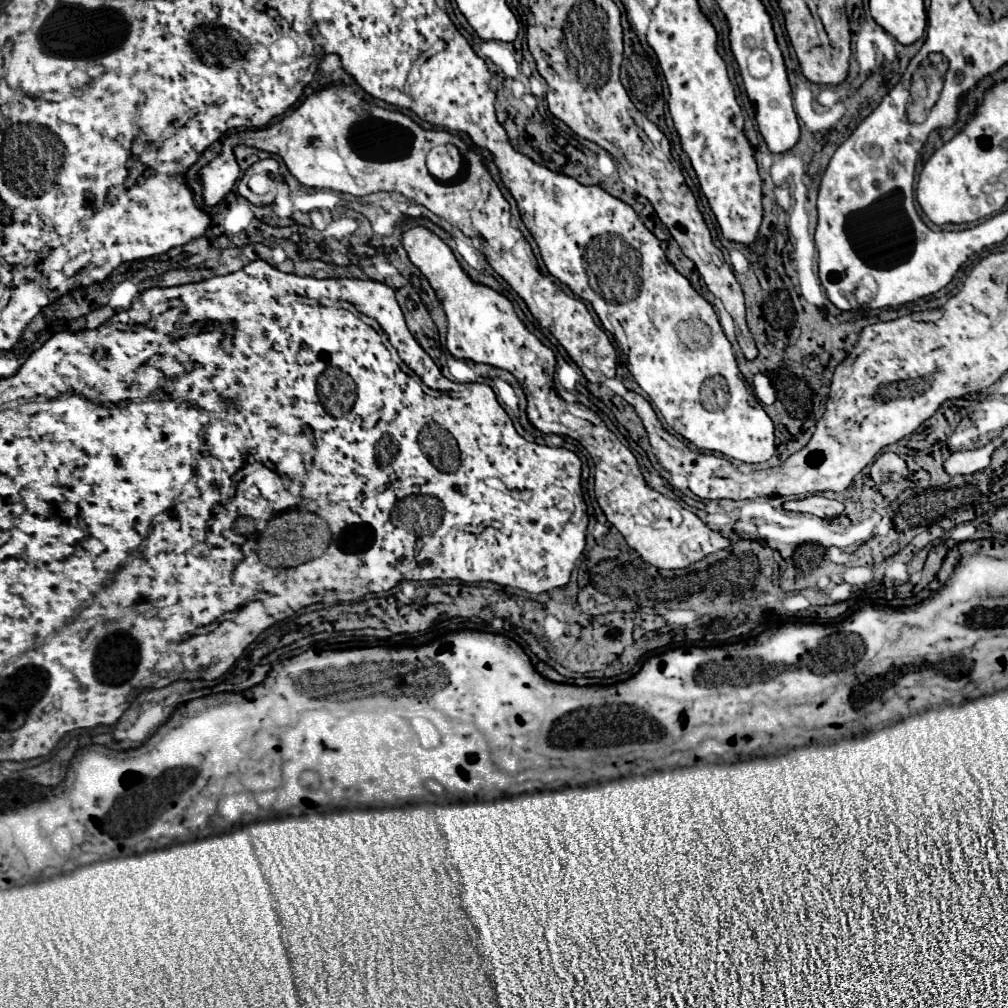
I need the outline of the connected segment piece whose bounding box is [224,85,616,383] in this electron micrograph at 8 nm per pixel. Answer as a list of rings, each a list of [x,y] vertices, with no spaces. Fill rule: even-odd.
[[[334,85],[308,97],[280,123],[258,131],[236,133],[224,143],[244,143],[258,149],[262,147],[264,151],[274,151],[276,147],[276,153],[286,163],[288,171],[304,187],[330,189],[354,197],[364,197],[376,191],[398,191],[418,205],[424,205],[444,221],[456,225],[464,235],[482,241],[482,253],[490,267],[526,301],[534,319],[538,319],[538,323],[560,341],[590,383],[604,383],[608,377],[614,377],[616,351],[608,335],[594,323],[580,299],[564,293],[552,283],[552,279],[538,271],[538,261],[524,235],[510,227],[508,201],[492,181],[482,157],[460,137],[446,131],[422,129],[410,117],[370,105],[354,91]],[[446,143],[456,145],[464,159],[464,179],[454,179],[458,183],[438,181],[426,167],[428,151]]]

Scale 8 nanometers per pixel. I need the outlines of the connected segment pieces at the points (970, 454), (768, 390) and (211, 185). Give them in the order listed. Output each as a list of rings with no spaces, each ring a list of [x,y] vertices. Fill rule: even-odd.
[[[980,447],[980,449],[970,449],[970,451],[952,453],[950,459],[944,463],[944,469],[946,469],[950,475],[974,473],[974,471],[978,471],[978,469],[988,467],[988,461],[990,461],[988,447]]]
[[[767,375],[764,376],[754,376],[754,393],[756,397],[762,401],[765,405],[772,405],[776,401],[776,391],[772,387],[772,381],[768,379]],[[762,382],[762,383],[761,383]],[[770,397],[770,401],[768,401]]]
[[[224,147],[220,157],[203,167],[198,172],[198,177],[204,185],[206,206],[214,207],[220,203],[234,187],[232,181],[240,179],[240,167],[234,159],[234,149]]]

